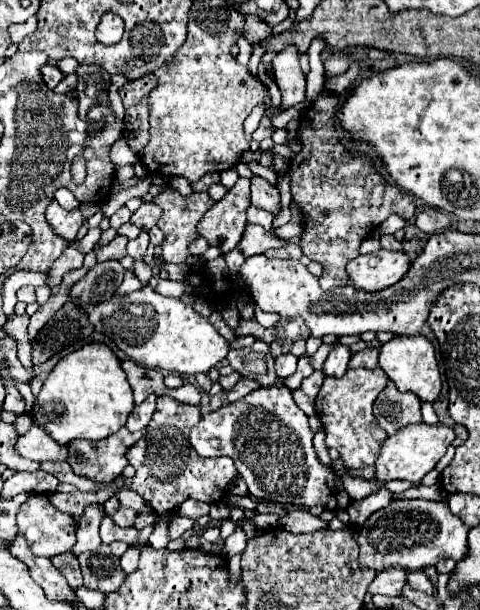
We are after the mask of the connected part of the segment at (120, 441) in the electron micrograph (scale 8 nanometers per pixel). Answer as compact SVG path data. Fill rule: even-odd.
M125 426L99 442L89 440L73 440L69 444L67 462L71 464L77 476L85 476L95 480L97 484L111 484L117 476L121 476L127 466L125 452L143 436L143 430L129 432ZM81 454L81 460L79 460Z

